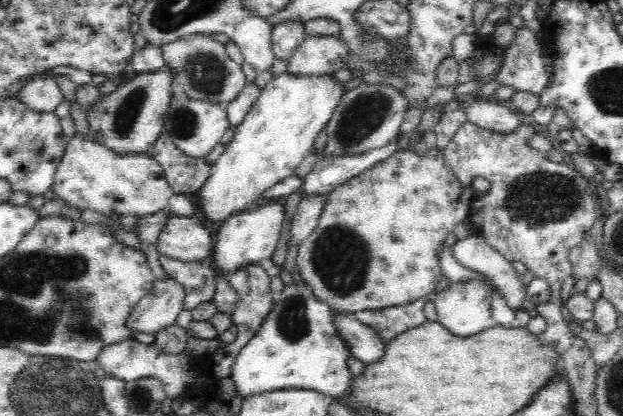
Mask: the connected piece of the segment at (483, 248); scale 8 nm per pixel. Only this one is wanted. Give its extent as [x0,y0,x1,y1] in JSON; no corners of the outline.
[452,232,526,310]

